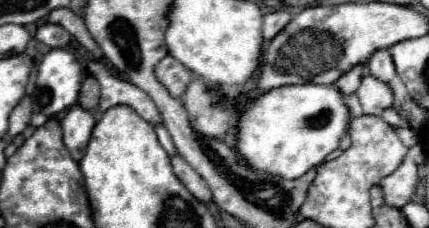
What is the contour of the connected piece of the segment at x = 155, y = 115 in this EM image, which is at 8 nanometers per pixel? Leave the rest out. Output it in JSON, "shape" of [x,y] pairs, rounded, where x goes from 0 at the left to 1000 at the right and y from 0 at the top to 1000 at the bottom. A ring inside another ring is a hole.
{"shape":[[[247,298],[219,307],[219,333],[233,368],[233,456],[228,456],[233,491],[247,491],[252,474],[275,465],[275,456],[294,456],[308,482],[317,482],[340,535],[350,535],[350,544],[378,535],[368,474],[359,465],[359,447],[350,439],[350,421],[336,395],[256,325]]]}

